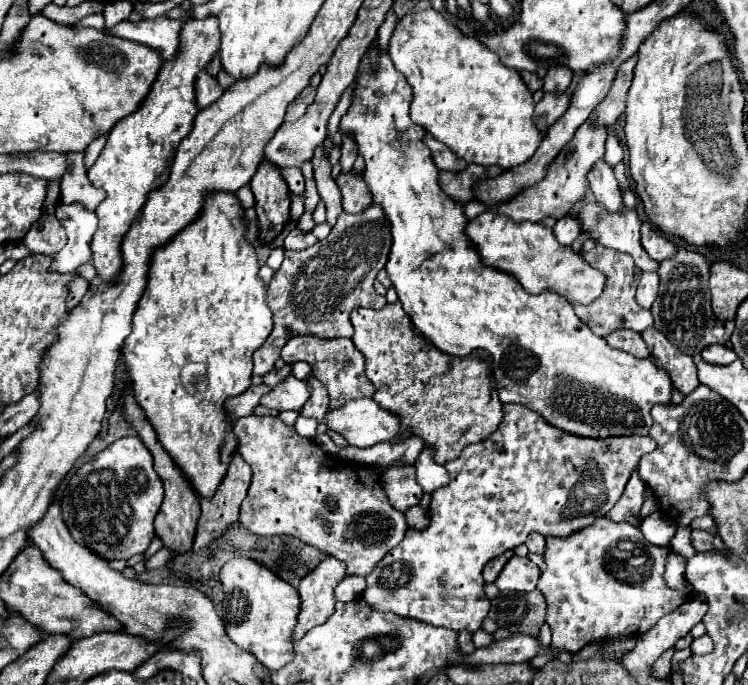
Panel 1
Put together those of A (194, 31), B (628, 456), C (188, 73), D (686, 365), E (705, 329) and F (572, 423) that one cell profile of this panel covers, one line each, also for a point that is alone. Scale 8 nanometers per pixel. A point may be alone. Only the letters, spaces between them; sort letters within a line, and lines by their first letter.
A C
B
D
E
F

